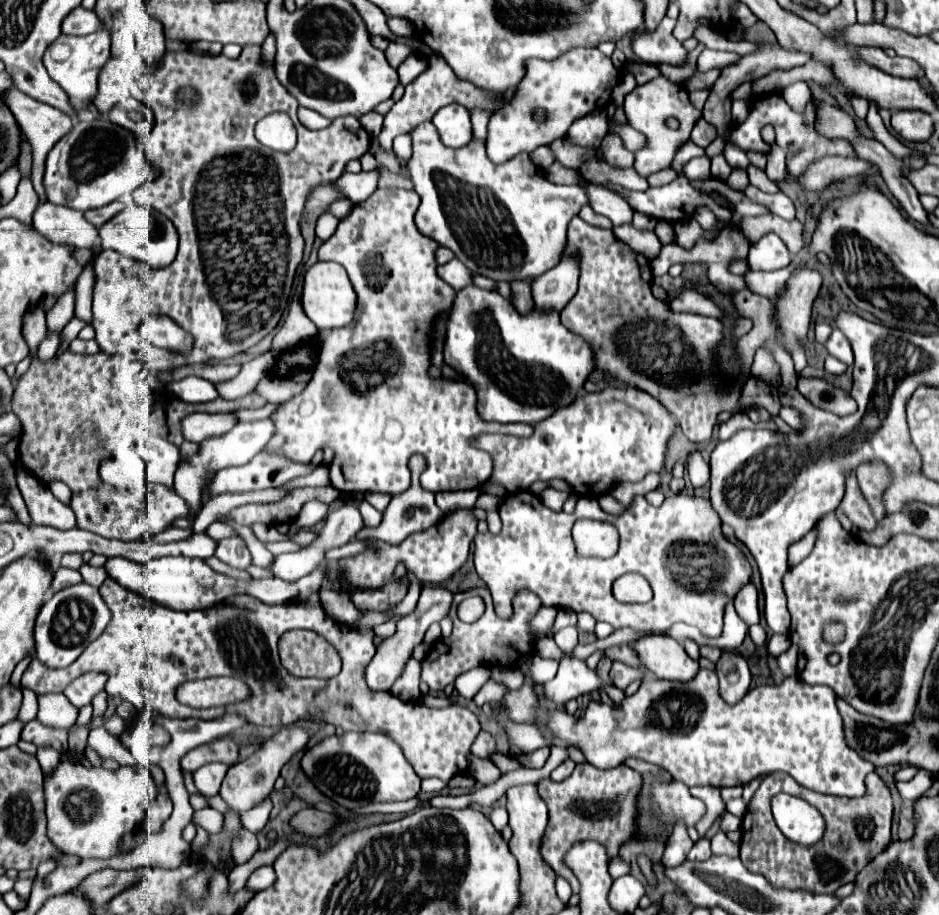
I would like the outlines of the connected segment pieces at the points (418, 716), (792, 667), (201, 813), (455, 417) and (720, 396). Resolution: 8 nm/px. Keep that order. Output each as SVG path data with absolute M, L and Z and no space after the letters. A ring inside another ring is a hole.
M107 578L99 592L113 612L109 628L105 628L105 632L89 644L89 648L69 668L51 670L33 658L21 680L25 688L33 690L37 696L57 694L85 672L147 672L157 674L153 678L155 688L151 706L167 718L215 720L225 712L241 712L247 716L249 724L269 728L289 726L297 720L323 720L333 726L341 726L343 730L367 730L391 736L403 748L407 760L411 760L417 776L423 780L439 778L449 782L471 766L471 744L481 732L481 724L475 714L459 704L427 708L417 702L401 702L389 691L367 690L363 670L375 654L373 630L353 628L327 616L317 592L295 606L265 606L261 612L237 606L233 596L207 610L171 610L155 600L139 596L137 592L129 592L113 578ZM295 628L323 634L339 650L343 668L335 678L293 678L283 670L277 656L277 640L283 632ZM211 676L233 676L245 680L251 690L249 698L215 708L189 708L177 702L177 684L183 680Z
M791 646L787 652L783 652L777 658L777 664L785 676L795 676L797 674L797 646Z
M203 808L193 812L193 822L203 826L209 834L217 834L221 832L221 826L223 826L223 814L213 808Z
M387 188L387 190L375 190L367 200L359 202L353 206L353 210L341 218L337 230L333 232L333 236L321 244L319 248L319 260L333 260L337 264L341 264L347 274L349 274L349 280L357 292L357 312L355 312L355 322L345 326L345 328L337 328L337 330L331 330L331 334L325 338L325 344L323 344L323 350L319 354L319 364L313 372L313 378L311 382L307 384L307 388L293 396L291 400L283 402L277 406L277 410L269 416L275 424L275 434L273 438L269 440L269 444L265 446L265 452L271 452L271 454L277 454L277 456L285 456L293 462L306 463L309 456L314 456L316 450L319 448L333 448L335 450L335 456L333 456L333 462L329 466L329 476L331 476L331 484L339 490L339 492L347 492L347 494L355 494L355 492L389 492L389 495L394 496L407 490L411 486L411 472L407 468L407 460L419 452L427 458L427 468L425 472L421 474L421 486L425 490L431 490L431 492L439 492L439 490L471 490L471 488L481 488L485 484L485 480L491 478L493 474L493 458L487 456L485 452L473 448L471 440L481 436L481 434L511 434L511 436L531 436L533 432L533 426L529 424L497 424L497 422L485 422L477 416L477 410L475 410L475 402L477 402L477 396L473 392L473 386L469 382L463 382L463 380L431 380L427 370L431 366L431 346L429 346L429 326L427 324L433 324L433 318L443 310L443 308L449 308L451 302L453 302L453 288L449 284L445 284L445 280L439 278L437 274L437 260L435 260L435 252L439 248L439 244L427 236L423 236L421 232L417 232L417 228L413 226L413 216L417 212L417 194L415 192L409 192L409 190L403 190L403 188Z
M575 216L569 222L567 244L563 256L579 256L579 290L567 304L560 315L565 328L579 334L585 342L591 344L595 354L597 370L609 372L613 378L619 378L627 386L649 392L653 398L661 400L665 408L673 412L683 434L691 442L709 440L717 414L719 412L739 412L741 410L741 390L743 382L727 382L719 370L717 346L723 340L723 324L715 318L697 316L697 314L675 314L669 304L663 304L651 294L651 266L649 260L635 254L629 246L615 240L611 230L591 226Z

